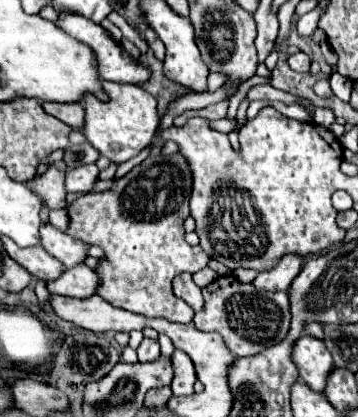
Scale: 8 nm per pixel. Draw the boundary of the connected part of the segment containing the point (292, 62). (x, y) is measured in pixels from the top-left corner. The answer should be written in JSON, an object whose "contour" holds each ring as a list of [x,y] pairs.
{"contour":[[[295,53],[289,57],[289,67],[293,71],[299,71],[299,73],[307,73],[309,71],[309,65],[311,65],[311,57],[307,53]]]}

